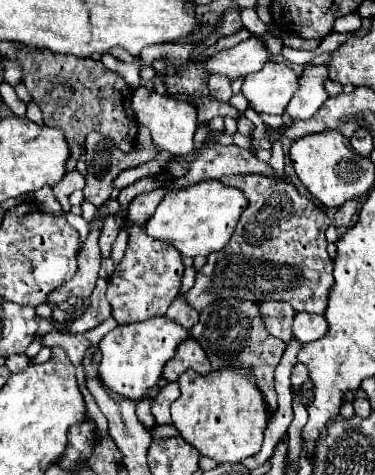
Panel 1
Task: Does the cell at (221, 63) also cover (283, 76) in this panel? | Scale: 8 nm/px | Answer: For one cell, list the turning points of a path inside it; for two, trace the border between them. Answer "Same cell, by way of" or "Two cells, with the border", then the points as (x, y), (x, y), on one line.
Two cells, with the border (245, 77), (247, 75), (250, 75), (251, 73), (260, 71), (263, 68), (263, 65), (271, 58)

